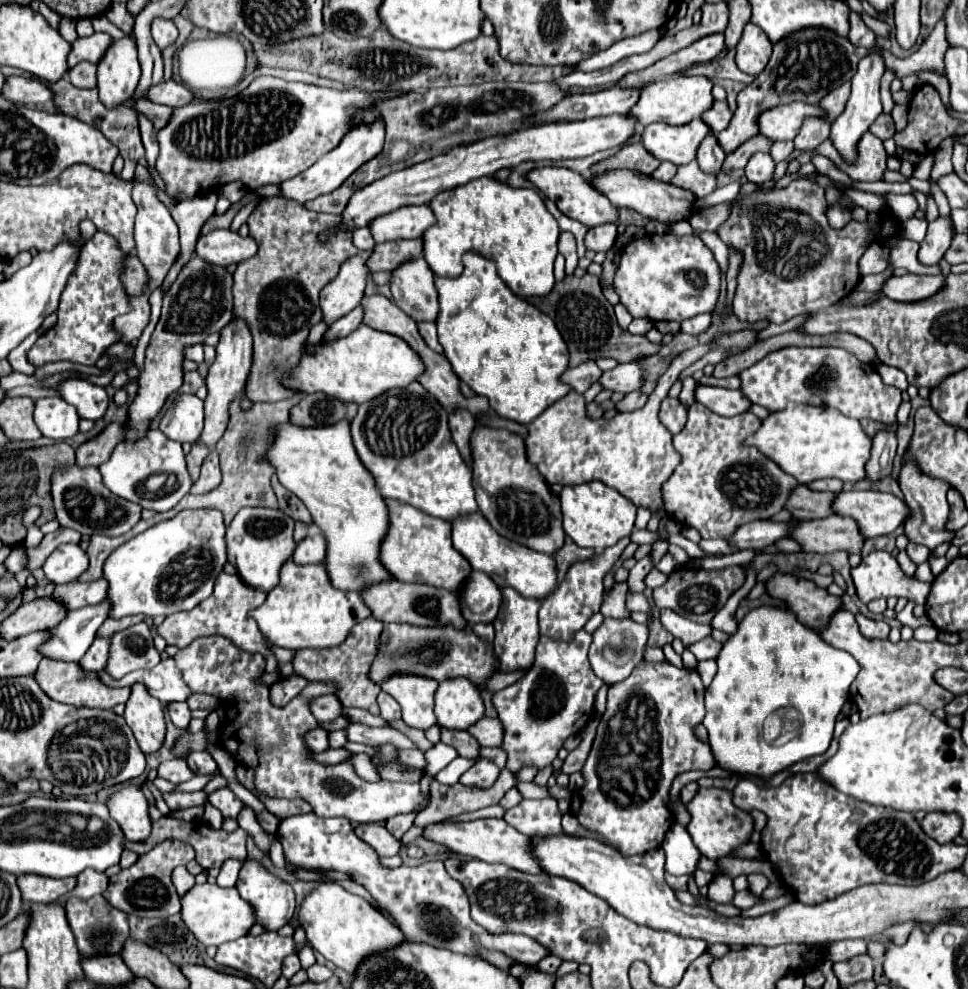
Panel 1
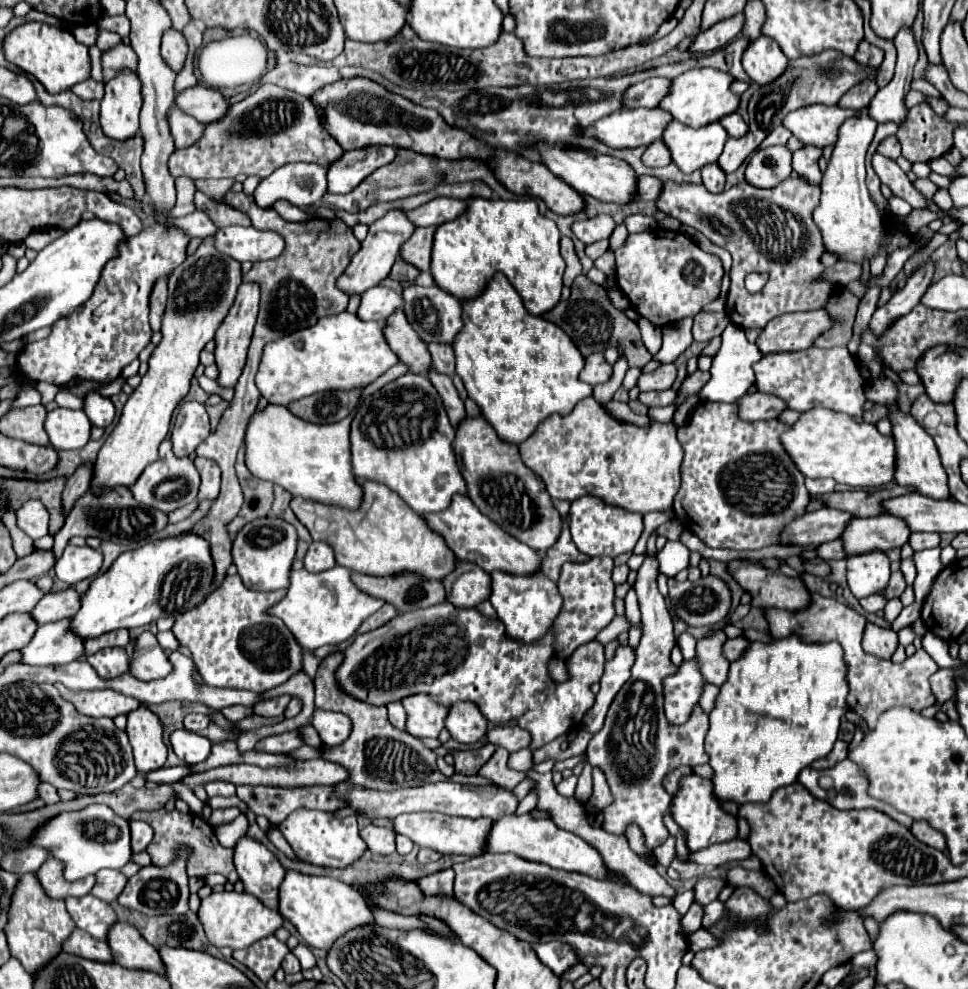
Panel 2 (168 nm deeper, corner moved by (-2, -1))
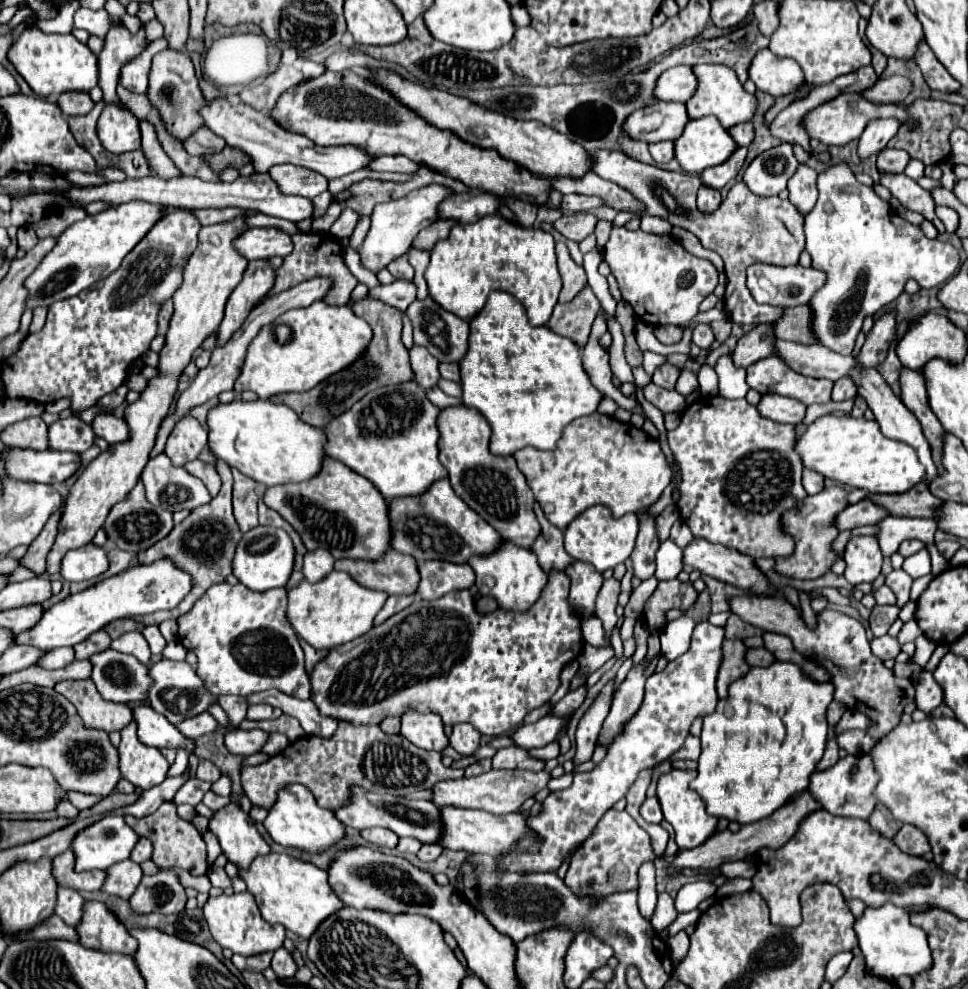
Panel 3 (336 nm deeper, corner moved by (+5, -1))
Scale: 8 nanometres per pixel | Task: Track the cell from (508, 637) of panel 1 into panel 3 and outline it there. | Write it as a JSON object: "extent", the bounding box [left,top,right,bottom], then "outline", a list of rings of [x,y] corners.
{"extent":[468,540,548,610],"outline":[[[504,540],[502,550],[498,550],[498,554],[490,554],[490,558],[470,558],[468,564],[476,572],[476,586],[480,594],[494,596],[502,610],[530,610],[534,602],[542,596],[542,590],[548,582],[548,574],[540,568],[536,554],[526,548],[512,546],[512,542],[508,540]]]}

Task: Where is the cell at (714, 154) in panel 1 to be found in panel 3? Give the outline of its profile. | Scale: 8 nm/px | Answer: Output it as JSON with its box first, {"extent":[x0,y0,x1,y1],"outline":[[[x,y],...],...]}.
{"extent":[698,186,720,210],"outline":[[[700,186],[698,190],[698,206],[700,210],[716,210],[720,206],[720,192],[714,190],[712,186]]]}

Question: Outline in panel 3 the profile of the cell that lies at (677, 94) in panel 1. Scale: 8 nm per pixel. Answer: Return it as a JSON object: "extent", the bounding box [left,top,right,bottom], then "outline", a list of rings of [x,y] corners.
{"extent":[686,64,758,130],"outline":[[[700,64],[700,66],[694,66],[692,68],[696,80],[698,80],[698,86],[696,86],[696,92],[692,94],[692,98],[686,102],[686,112],[688,112],[688,118],[704,118],[704,116],[716,116],[718,122],[728,130],[732,128],[734,124],[740,124],[740,122],[748,122],[758,106],[754,94],[748,94],[742,84],[738,82],[734,70],[730,70],[728,66],[722,66],[722,64]]]}

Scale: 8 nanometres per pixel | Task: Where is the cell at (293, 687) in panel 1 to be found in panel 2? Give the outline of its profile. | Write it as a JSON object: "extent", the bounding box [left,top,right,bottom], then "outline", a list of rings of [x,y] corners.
{"extent":[253,694,291,718],"outline":[[[283,694],[283,696],[277,696],[277,698],[271,698],[271,700],[263,700],[259,704],[253,706],[253,712],[259,714],[259,716],[265,716],[265,718],[273,718],[273,716],[281,716],[289,704],[291,696],[289,694]]]}

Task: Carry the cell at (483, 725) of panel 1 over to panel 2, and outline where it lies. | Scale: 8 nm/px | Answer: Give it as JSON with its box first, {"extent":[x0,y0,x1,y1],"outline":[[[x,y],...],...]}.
{"extent":[487,724,531,752],"outline":[[[507,724],[507,726],[497,726],[487,732],[487,738],[495,746],[503,746],[509,752],[517,752],[521,748],[529,748],[531,734],[517,724]]]}

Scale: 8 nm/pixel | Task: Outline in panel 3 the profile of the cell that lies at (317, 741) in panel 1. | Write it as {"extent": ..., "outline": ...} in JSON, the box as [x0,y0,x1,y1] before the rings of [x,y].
{"extent":[226,730,270,756],"outline":[[[232,730],[226,732],[226,746],[232,754],[250,756],[262,750],[262,746],[268,742],[270,734],[264,730]]]}

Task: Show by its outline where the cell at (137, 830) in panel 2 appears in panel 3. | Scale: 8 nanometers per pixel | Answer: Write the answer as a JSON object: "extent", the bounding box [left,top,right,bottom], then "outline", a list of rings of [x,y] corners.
{"extent":[130,836,152,862],"outline":[[[140,836],[140,840],[136,842],[136,846],[134,846],[134,850],[132,850],[132,854],[130,854],[130,860],[134,860],[134,862],[144,862],[144,860],[148,860],[150,858],[150,854],[152,854],[152,842],[148,840],[148,838],[144,838],[144,836]]]}

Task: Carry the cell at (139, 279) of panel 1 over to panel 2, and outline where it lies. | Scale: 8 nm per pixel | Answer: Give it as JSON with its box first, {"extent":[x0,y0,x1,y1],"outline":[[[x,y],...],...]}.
{"extent":[149,278,167,332],"outline":[[[159,278],[153,292],[151,292],[149,320],[151,320],[153,332],[161,332],[161,318],[163,318],[165,306],[167,306],[167,278]]]}

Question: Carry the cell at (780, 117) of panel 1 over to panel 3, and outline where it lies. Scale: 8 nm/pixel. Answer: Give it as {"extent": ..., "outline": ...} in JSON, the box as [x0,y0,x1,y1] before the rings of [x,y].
{"extent":[800,94,908,146],"outline":[[[840,94],[820,106],[816,106],[814,110],[806,112],[800,126],[806,130],[806,134],[810,138],[820,140],[826,146],[844,146],[856,138],[860,138],[864,126],[868,120],[878,118],[878,116],[896,116],[902,124],[908,120],[904,106],[890,106],[890,104],[870,104],[866,102],[860,94]]]}

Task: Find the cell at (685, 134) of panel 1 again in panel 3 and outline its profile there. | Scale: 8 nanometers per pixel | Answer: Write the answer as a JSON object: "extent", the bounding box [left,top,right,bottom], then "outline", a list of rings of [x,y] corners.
{"extent":[674,118,736,174],"outline":[[[700,118],[690,120],[674,140],[674,158],[684,172],[700,174],[704,168],[722,164],[734,148],[736,142],[728,130],[718,126],[716,118]]]}

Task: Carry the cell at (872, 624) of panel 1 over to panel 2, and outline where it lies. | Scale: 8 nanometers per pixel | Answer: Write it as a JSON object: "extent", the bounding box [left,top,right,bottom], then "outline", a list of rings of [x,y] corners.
{"extent":[863,624,899,660],"outline":[[[867,624],[865,636],[863,636],[863,648],[869,654],[889,660],[897,650],[897,646],[899,646],[897,632],[893,632],[891,628],[879,628],[875,624]]]}

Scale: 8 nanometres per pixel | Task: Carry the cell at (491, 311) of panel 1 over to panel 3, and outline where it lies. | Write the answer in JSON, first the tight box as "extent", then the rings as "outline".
{"extent":[460,290,602,456],"outline":[[[494,290],[480,314],[470,320],[468,350],[460,360],[460,376],[464,390],[462,402],[464,406],[476,408],[480,414],[484,414],[492,428],[490,452],[498,456],[514,454],[526,446],[554,450],[562,430],[574,418],[592,414],[602,400],[602,394],[592,386],[582,368],[580,348],[570,338],[552,332],[548,326],[530,326],[524,306],[502,290]]]}

